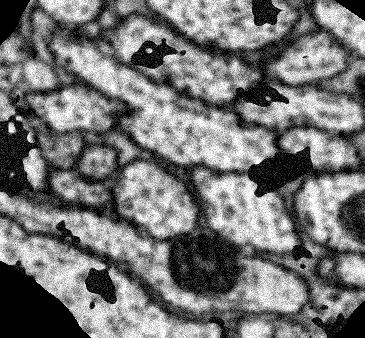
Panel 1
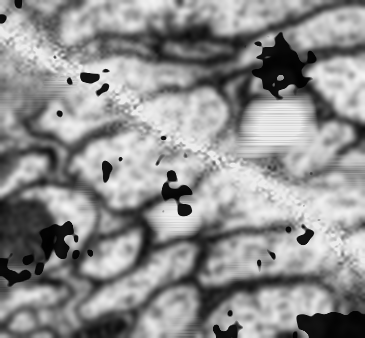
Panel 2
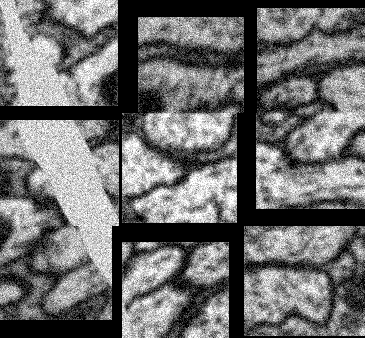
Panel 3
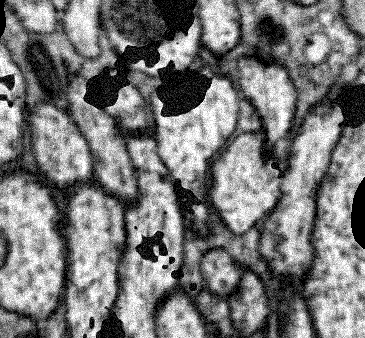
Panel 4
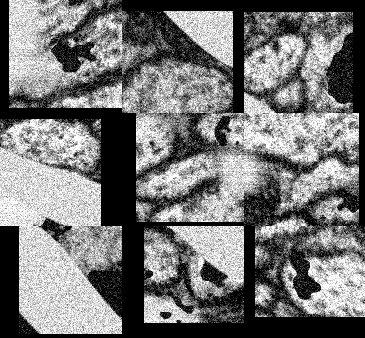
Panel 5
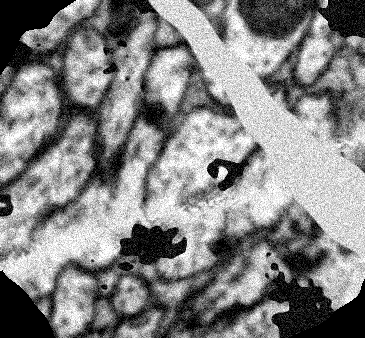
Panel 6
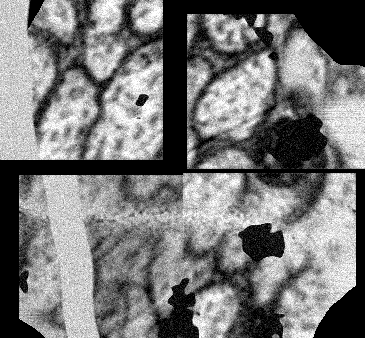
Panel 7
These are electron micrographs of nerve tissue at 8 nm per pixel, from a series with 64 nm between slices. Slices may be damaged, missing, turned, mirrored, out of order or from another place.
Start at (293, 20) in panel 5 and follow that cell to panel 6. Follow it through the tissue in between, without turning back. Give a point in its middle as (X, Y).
(101, 330)

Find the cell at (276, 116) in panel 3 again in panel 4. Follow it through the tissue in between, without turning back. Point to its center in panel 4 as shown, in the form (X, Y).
(220, 276)

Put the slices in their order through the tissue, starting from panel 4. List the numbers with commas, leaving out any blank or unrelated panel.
4, 6, 2, 3, 1, 7, 5

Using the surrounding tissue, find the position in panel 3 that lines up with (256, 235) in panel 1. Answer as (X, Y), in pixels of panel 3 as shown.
(102, 160)

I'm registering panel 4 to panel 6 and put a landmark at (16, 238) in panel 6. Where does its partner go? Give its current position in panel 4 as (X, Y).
(104, 297)

